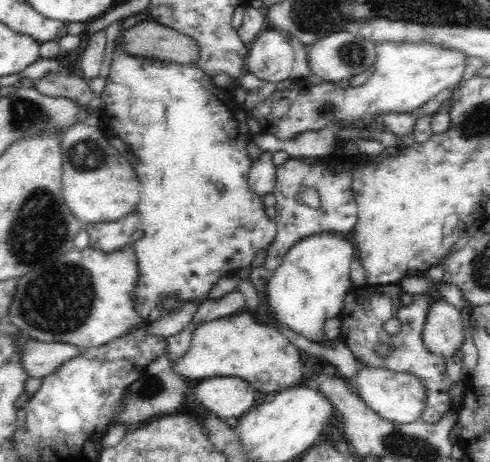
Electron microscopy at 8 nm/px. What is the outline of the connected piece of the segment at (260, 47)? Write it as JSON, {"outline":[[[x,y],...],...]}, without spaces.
{"outline":[[[266,29],[249,44],[246,72],[260,80],[277,83],[290,79],[293,64],[294,51],[285,32]]]}

